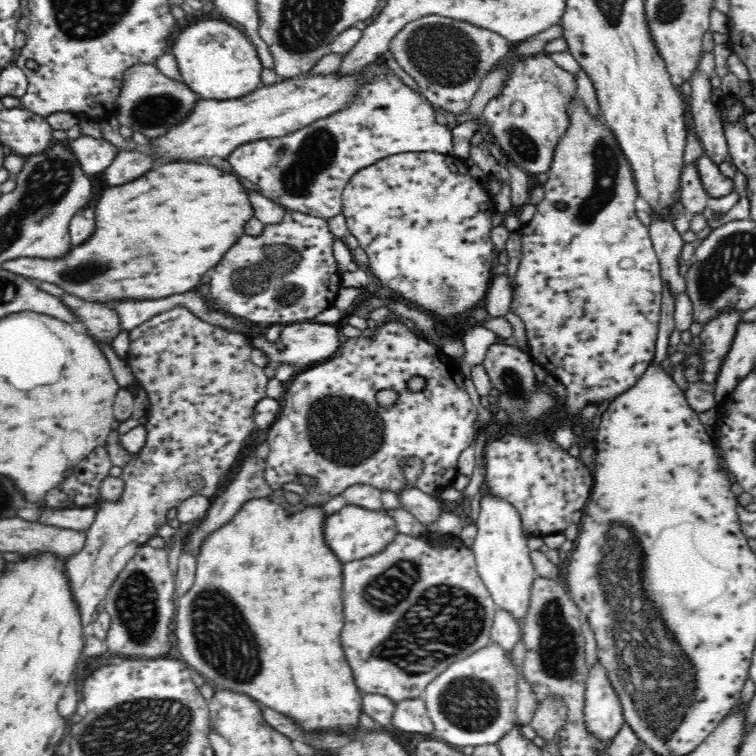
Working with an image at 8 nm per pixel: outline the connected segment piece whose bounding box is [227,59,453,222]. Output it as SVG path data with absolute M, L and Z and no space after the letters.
M379 59L360 71L359 88L352 98L338 112L314 120L304 128L290 134L242 145L230 153L227 159L235 174L258 184L263 194L278 198L286 210L322 218L325 222L342 213L342 194L354 173L376 164L378 160L401 152L437 152L452 154L453 138L451 129L436 121L434 106L403 75L392 71Z

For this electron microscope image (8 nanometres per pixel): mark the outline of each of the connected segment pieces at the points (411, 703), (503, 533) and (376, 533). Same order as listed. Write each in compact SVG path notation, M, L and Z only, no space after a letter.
M422 698L404 700L395 704L391 723L404 732L420 732L429 735L435 729Z
M486 494L476 511L474 524L477 526L477 535L471 549L480 578L497 606L522 620L528 612L536 569L530 557L532 551L528 547L530 536L524 532L520 513L514 505L506 503L506 500Z
M346 505L338 512L328 515L325 520L325 541L342 564L382 554L398 533L396 522L384 508L368 510L361 506Z

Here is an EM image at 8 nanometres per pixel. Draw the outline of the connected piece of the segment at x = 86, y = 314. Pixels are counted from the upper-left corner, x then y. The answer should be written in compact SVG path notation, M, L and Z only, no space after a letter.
M64 293L61 298L79 316L81 329L97 342L102 342L106 350L123 331L118 313L109 305L95 300L84 300L68 293Z

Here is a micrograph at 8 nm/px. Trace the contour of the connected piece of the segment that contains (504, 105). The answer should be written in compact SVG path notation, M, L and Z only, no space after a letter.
M548 54L518 61L504 90L484 107L482 117L491 126L495 144L518 168L534 174L547 173L558 141L568 130L566 104L576 96L577 80L558 67Z

